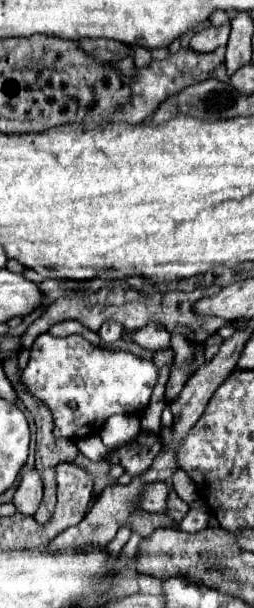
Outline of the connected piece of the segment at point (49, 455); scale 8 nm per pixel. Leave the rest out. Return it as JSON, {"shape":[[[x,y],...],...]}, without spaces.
{"shape":[[[17,368],[17,398],[21,398],[23,400],[23,404],[25,404],[25,408],[33,414],[33,418],[35,418],[35,426],[37,426],[37,454],[35,454],[35,466],[37,466],[37,470],[41,472],[41,476],[43,476],[43,486],[45,486],[45,496],[43,496],[43,502],[39,504],[39,508],[37,508],[37,512],[35,512],[35,520],[39,520],[39,524],[45,524],[49,518],[51,518],[51,512],[53,512],[53,492],[55,492],[55,468],[61,464],[61,462],[75,462],[75,458],[77,458],[77,446],[71,442],[71,440],[63,440],[63,438],[55,438],[53,436],[53,426],[55,426],[55,420],[53,420],[53,414],[51,414],[51,410],[39,400],[39,398],[35,398],[27,388],[25,388],[25,384],[23,384],[23,380],[21,380],[21,370]]]}

